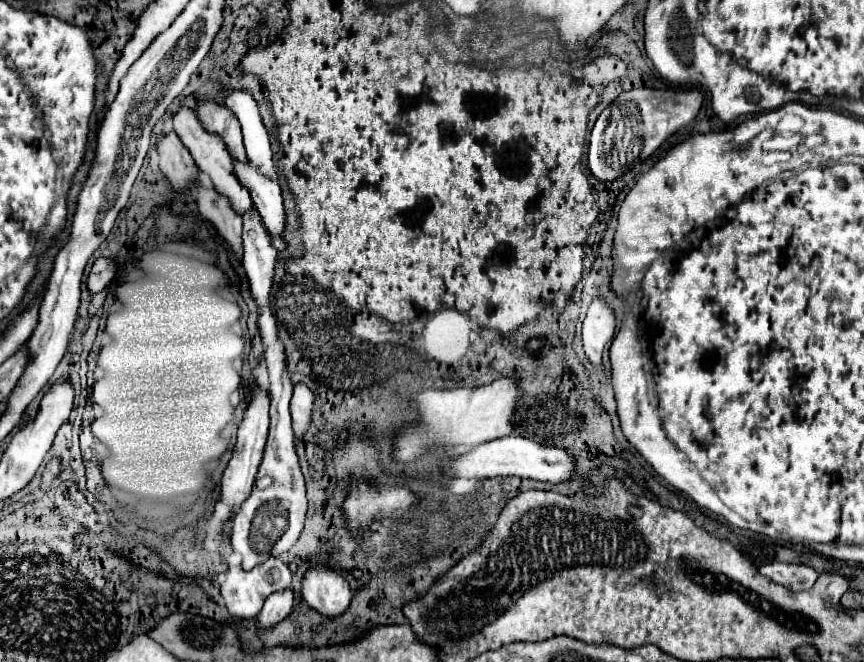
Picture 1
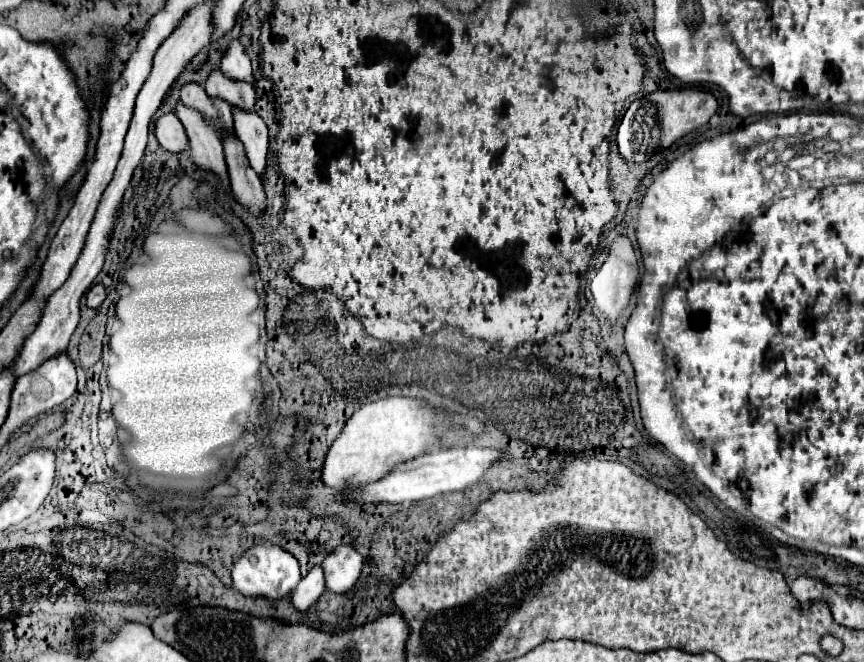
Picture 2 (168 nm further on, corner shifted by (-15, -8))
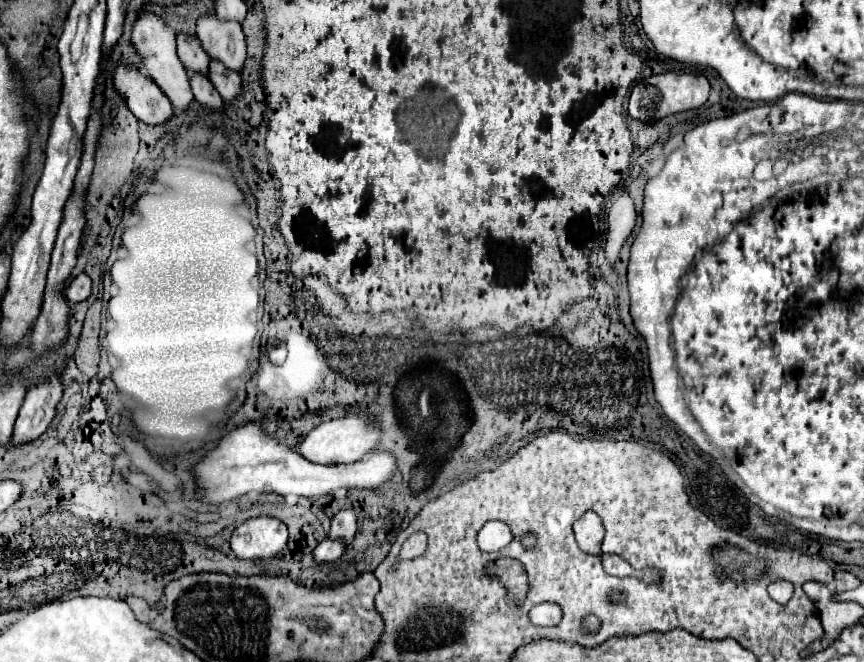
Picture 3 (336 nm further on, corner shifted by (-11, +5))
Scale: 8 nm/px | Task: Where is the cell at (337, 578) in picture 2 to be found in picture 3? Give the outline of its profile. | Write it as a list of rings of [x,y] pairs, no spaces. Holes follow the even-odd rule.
[[[344,508],[340,510],[334,518],[332,518],[332,526],[330,526],[330,538],[344,538],[348,544],[354,540],[358,528],[358,518],[356,512],[352,508]]]

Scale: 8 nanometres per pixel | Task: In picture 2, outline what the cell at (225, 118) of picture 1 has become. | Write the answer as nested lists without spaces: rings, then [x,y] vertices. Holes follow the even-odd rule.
[[[214,71],[208,81],[206,81],[206,93],[214,99],[222,99],[226,101],[230,107],[236,109],[244,109],[244,111],[252,111],[256,105],[254,99],[254,89],[248,83],[236,83],[226,79],[222,73]]]

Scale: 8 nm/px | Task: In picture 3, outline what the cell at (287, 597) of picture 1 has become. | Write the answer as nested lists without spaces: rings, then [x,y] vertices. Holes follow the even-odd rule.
[[[326,538],[326,540],[322,540],[316,546],[314,556],[316,556],[318,562],[334,562],[334,560],[338,560],[344,554],[344,550],[346,550],[344,540],[330,540],[330,538]]]

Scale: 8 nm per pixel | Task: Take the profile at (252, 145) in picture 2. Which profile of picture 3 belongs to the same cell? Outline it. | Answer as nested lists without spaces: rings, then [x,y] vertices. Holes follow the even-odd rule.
[[[210,58],[210,64],[208,64],[208,78],[212,80],[212,84],[216,86],[216,90],[220,92],[220,96],[224,100],[232,100],[240,94],[240,74],[236,70],[230,70],[226,68],[220,60],[216,58]]]

